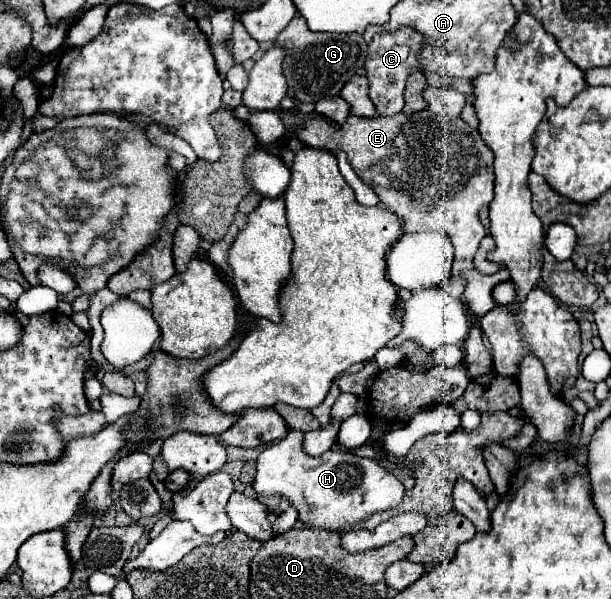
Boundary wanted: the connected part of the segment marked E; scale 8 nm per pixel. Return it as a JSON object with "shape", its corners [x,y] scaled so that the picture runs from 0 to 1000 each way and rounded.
{"shape":[[[696,180],[676,190],[646,190],[646,194],[614,194],[614,197],[591,197],[591,194],[571,194],[565,207],[545,207],[532,197],[509,197],[499,214],[486,224],[486,230],[509,247],[525,250],[561,250],[571,264],[571,274],[578,277],[581,290],[620,327],[624,341],[633,344],[656,371],[660,371],[660,391],[679,391],[679,387],[725,387],[741,404],[745,434],[741,434],[741,461],[751,461],[761,467],[761,487],[758,504],[764,514],[791,531],[817,508],[807,497],[810,477],[820,471],[836,467],[830,451],[817,451],[813,457],[791,457],[774,444],[774,427],[784,417],[784,404],[797,394],[797,384],[784,364],[784,354],[791,344],[800,344],[807,334],[807,254],[787,230],[781,214],[771,214],[758,197],[732,200],[718,194],[715,187]]]}

